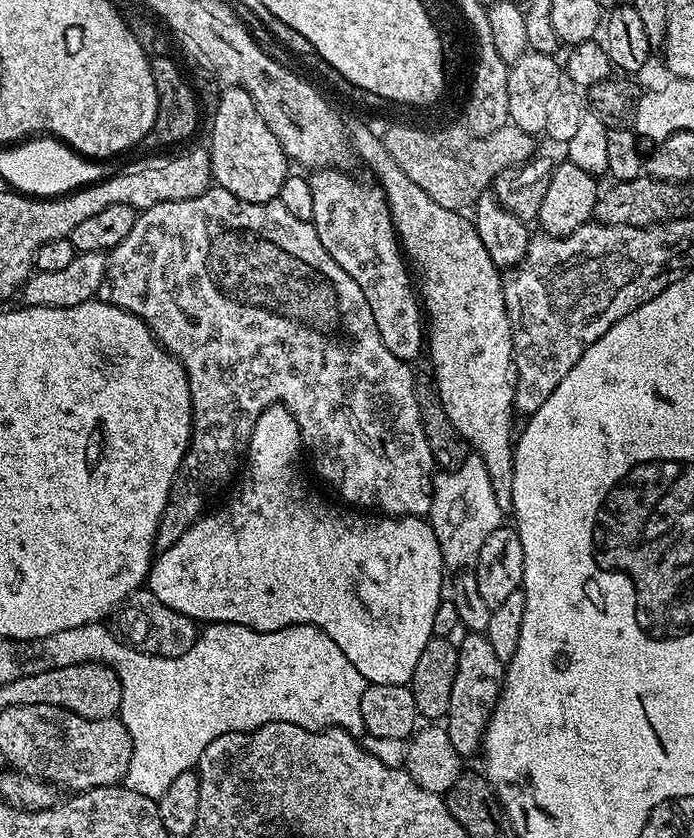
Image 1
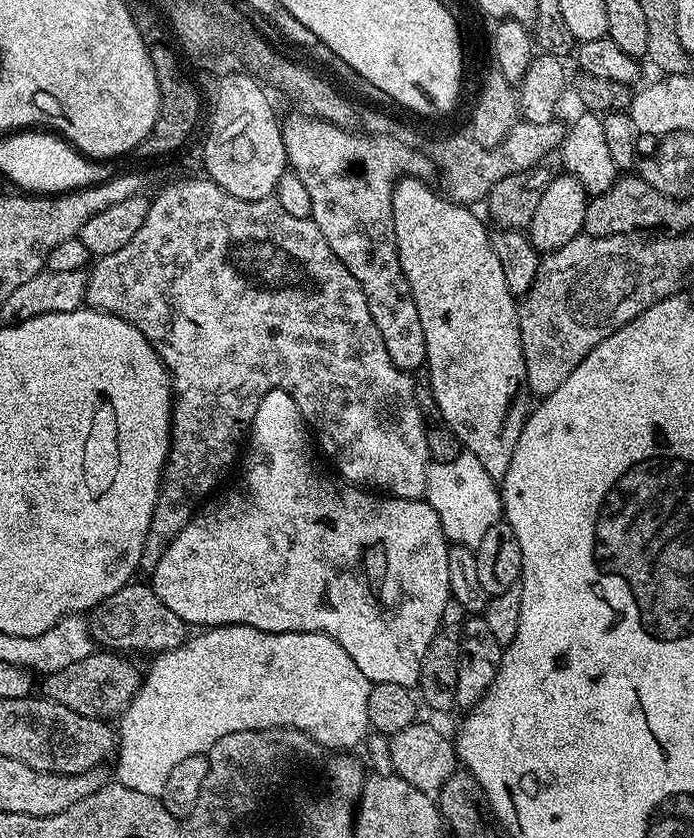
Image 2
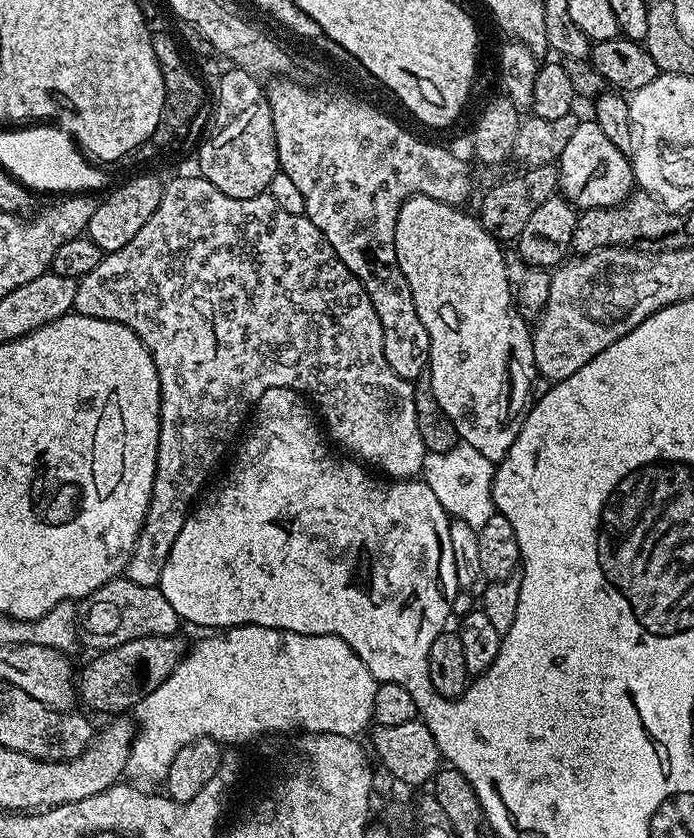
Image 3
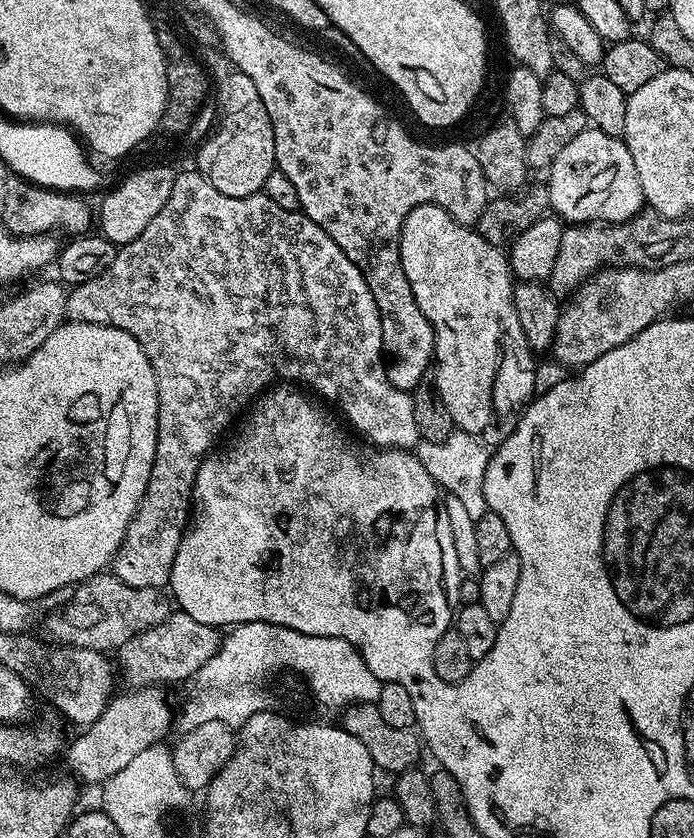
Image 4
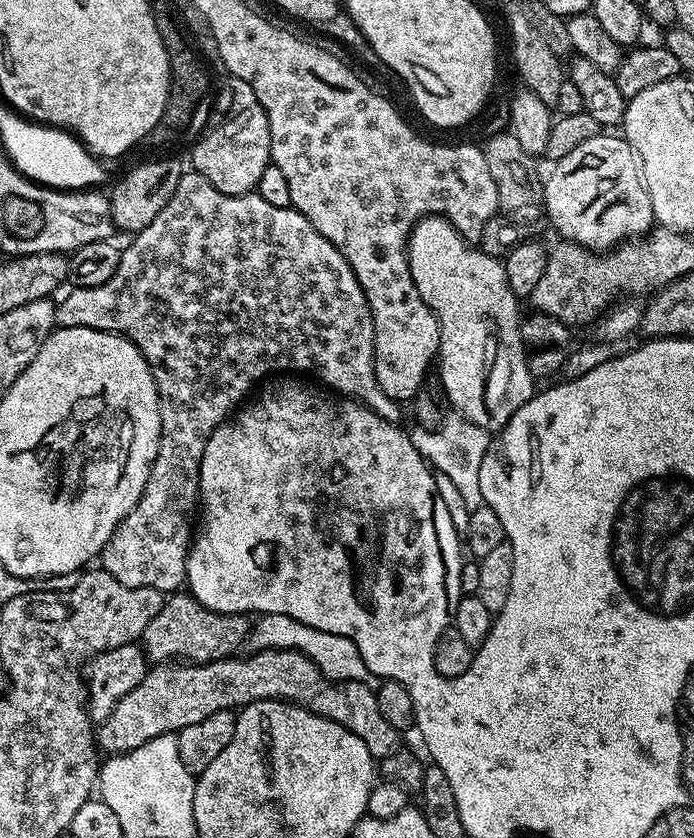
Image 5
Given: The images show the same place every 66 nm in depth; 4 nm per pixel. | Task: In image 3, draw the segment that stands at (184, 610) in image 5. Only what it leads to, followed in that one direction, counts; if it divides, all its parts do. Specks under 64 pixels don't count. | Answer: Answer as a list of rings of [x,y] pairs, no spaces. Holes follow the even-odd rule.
[[[157,634],[146,638],[134,638],[130,642],[122,642],[122,646],[105,648],[88,664],[88,669],[78,676],[78,696],[88,708],[93,708],[96,712],[112,712],[108,714],[120,714],[123,708],[131,709],[139,704],[140,697],[161,684],[167,676],[174,670],[174,666],[183,657],[186,648],[176,641],[177,637],[172,634]]]

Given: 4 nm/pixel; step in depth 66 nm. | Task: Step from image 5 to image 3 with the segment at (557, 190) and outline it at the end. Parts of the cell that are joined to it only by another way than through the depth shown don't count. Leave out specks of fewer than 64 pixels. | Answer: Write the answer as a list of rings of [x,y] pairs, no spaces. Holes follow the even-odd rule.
[[[581,119],[558,161],[559,195],[570,201],[577,210],[612,208],[621,204],[633,188],[632,164],[625,152],[618,150],[618,146],[602,134],[602,126],[598,126],[595,119]]]

